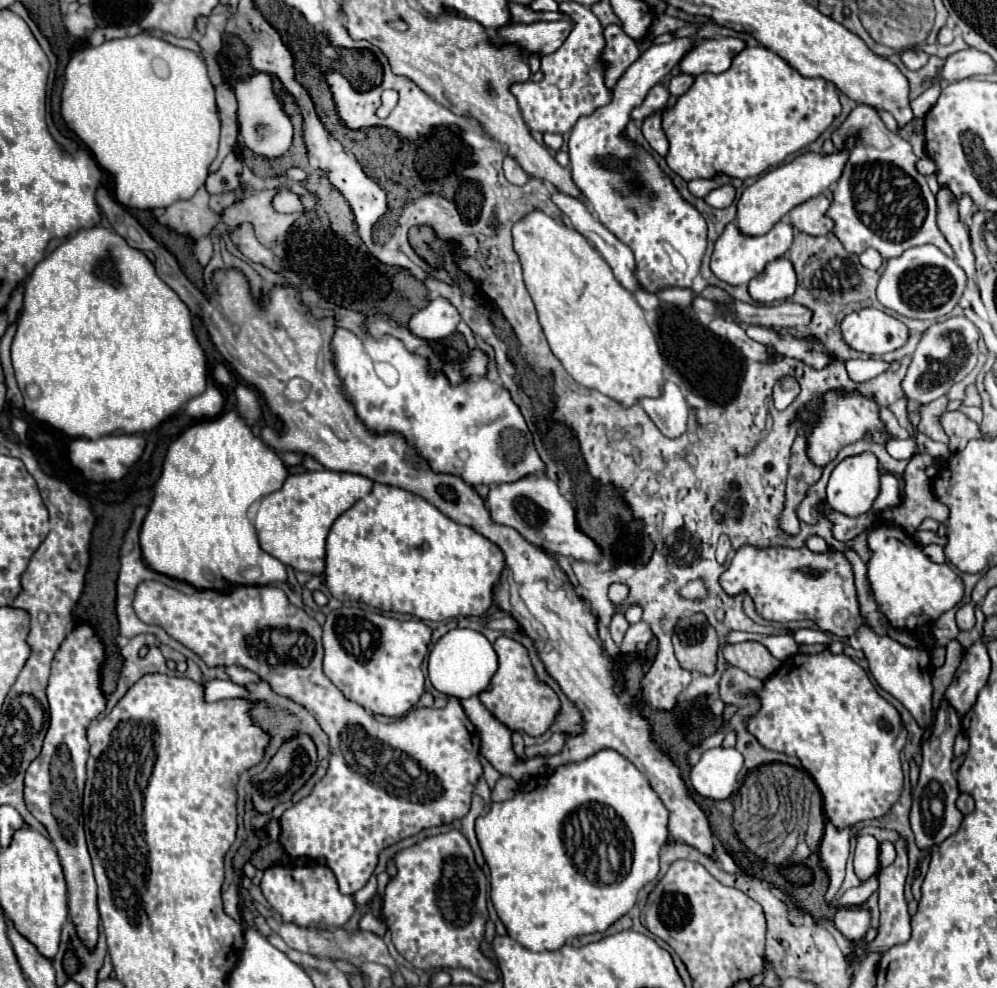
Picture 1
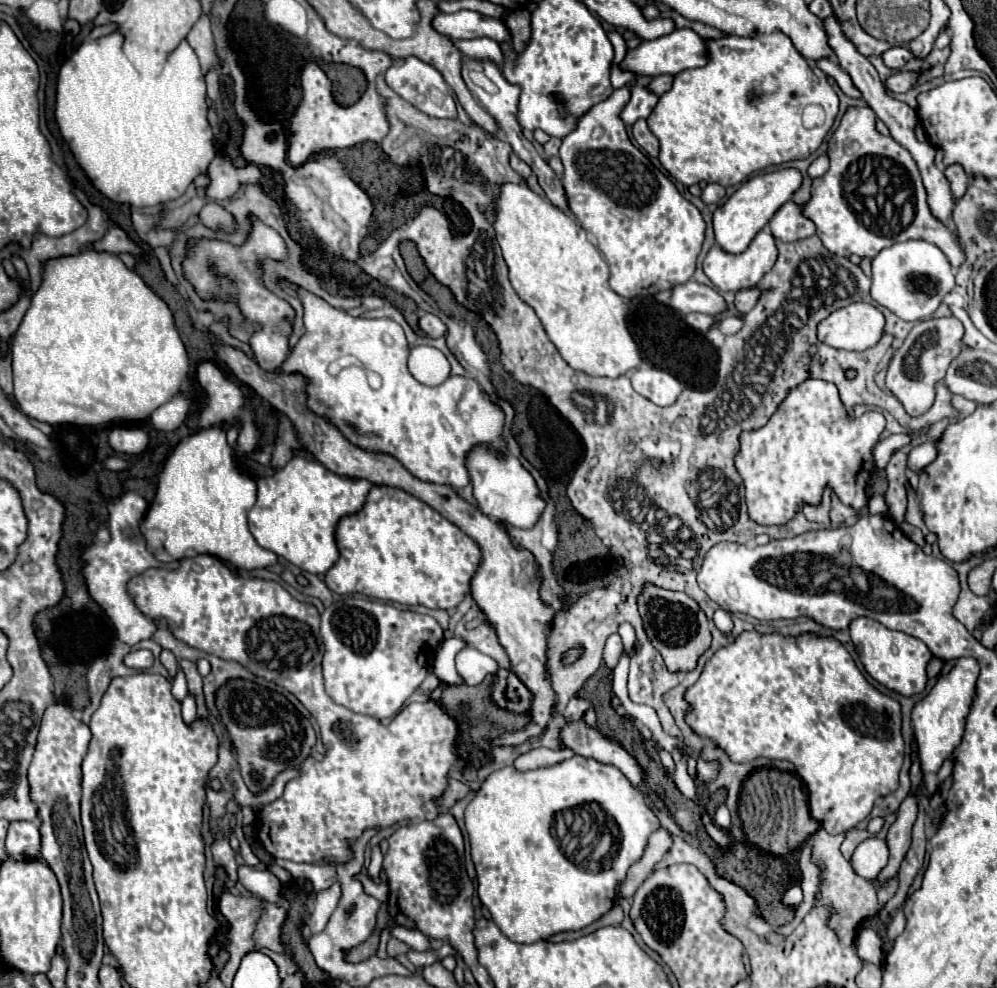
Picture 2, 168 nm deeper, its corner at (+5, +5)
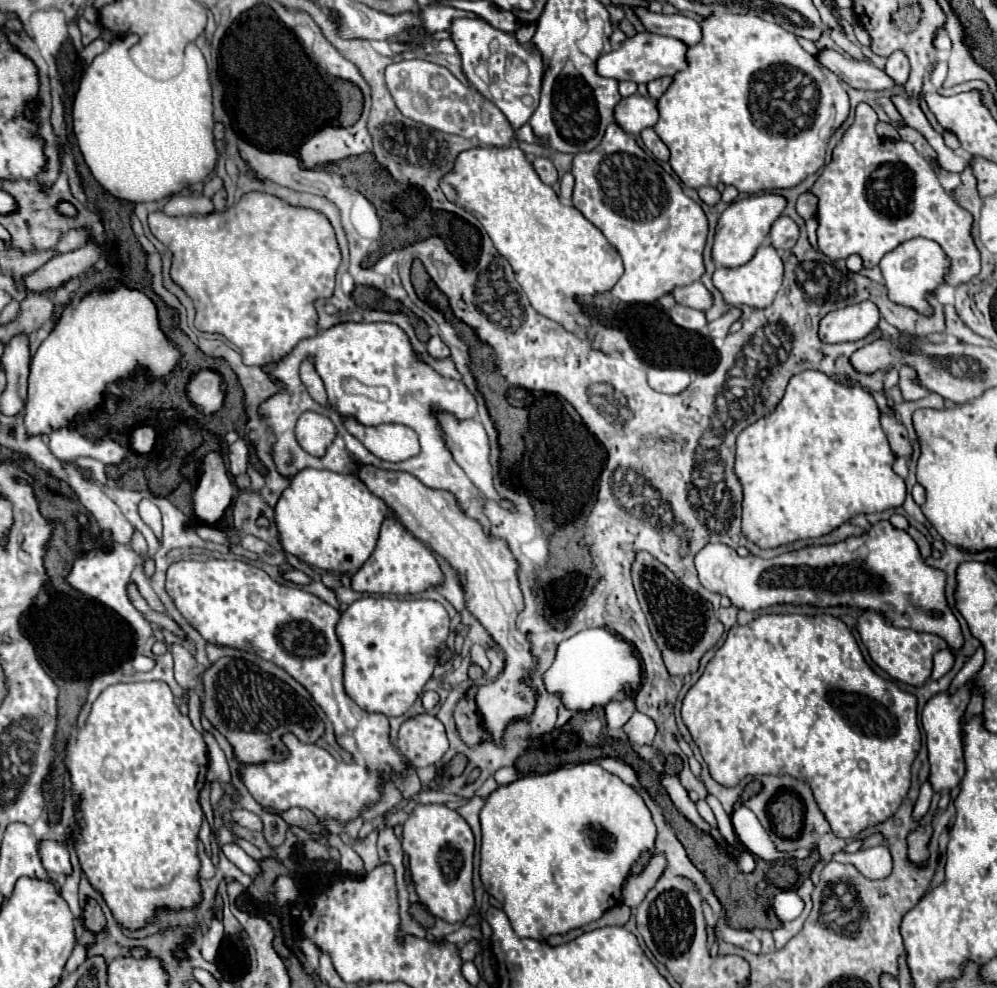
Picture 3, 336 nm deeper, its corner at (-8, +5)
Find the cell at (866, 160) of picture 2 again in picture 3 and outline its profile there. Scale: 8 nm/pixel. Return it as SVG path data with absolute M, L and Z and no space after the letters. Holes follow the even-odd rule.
M868 104L856 106L854 124L844 132L842 140L832 150L830 164L822 170L810 192L818 198L818 246L830 258L848 258L850 254L858 254L864 262L864 268L874 268L884 258L884 254L892 252L896 246L904 244L912 238L928 238L942 246L946 258L950 260L950 268L944 274L944 282L948 286L960 286L970 282L980 272L980 254L970 236L972 214L956 204L956 200L944 192L932 164L916 152L916 148L908 142L884 142L876 134L878 116Z

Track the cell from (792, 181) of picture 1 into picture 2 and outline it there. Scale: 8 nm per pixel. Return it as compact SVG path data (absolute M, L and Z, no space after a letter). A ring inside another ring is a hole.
M781 168L769 174L759 174L755 178L749 178L743 182L737 192L715 210L713 214L713 228L715 228L715 240L717 244L727 252L743 252L755 234L769 224L769 220L775 216L775 212L793 198L793 194L801 188L803 176L797 168Z

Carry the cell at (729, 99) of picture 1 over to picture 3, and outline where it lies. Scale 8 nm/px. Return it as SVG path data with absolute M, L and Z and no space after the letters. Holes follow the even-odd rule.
M748 12L748 14L710 14L706 16L702 22L702 42L696 44L694 48L688 48L686 52L686 70L678 72L674 78L672 78L672 84L670 88L660 96L656 108L658 108L658 122L654 126L656 134L660 136L660 140L668 146L670 150L670 166L672 170L676 172L676 176L680 178L680 182L688 188L702 188L702 186L718 186L718 184L724 184L724 186L736 186L740 192L744 194L758 194L758 192L772 192L772 190L782 190L782 188L794 188L798 186L806 176L818 172L822 166L824 166L824 158L826 158L826 146L828 146L829 139L824 138L824 129L830 128L833 125L834 132L840 127L840 124L848 118L848 112L850 112L850 102L848 102L848 94L846 90L842 88L840 80L838 80L838 86L832 84L832 90L830 90L830 84L824 76L824 70L822 70L822 64L818 64L818 60L808 54L798 42L796 42L796 36L788 30L784 30L782 26L778 24L772 24L772 22L766 22L762 18L758 18L756 14Z

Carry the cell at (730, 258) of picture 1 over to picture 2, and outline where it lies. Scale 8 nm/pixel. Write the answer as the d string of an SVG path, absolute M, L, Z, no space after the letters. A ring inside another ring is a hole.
M765 228L765 230L761 230L761 232L753 238L753 242L749 244L749 248L747 248L745 252L741 252L741 254L725 252L719 244L715 244L715 246L707 252L707 256L705 256L705 260L703 260L703 270L705 270L707 278L709 278L719 290L723 290L723 292L729 292L729 290L739 292L741 288L751 288L751 286L759 284L759 280L765 276L765 272L769 272L769 268L775 264L775 260L777 260L775 238L773 238L773 234Z

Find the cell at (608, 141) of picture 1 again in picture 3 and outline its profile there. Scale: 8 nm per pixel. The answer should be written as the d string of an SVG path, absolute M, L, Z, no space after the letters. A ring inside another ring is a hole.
M610 124L594 152L582 152L574 156L572 174L576 178L572 196L574 208L586 220L590 220L624 258L624 274L610 292L602 294L604 298L652 304L660 296L672 292L672 288L700 280L700 276L704 274L702 250L708 236L708 220L702 208L692 198L688 198L682 192L680 182L664 172L662 166L652 160L618 124Z

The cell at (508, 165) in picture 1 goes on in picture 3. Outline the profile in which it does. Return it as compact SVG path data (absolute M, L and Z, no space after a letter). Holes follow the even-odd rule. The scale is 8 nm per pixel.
M534 158L532 164L534 164L534 170L536 170L536 174L540 176L540 180L544 184L552 186L554 182L558 182L558 172L556 172L554 164L548 158Z

